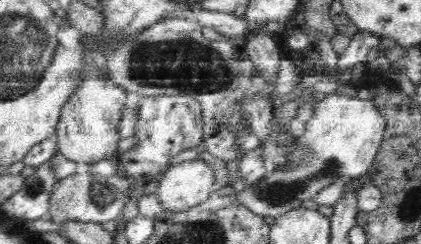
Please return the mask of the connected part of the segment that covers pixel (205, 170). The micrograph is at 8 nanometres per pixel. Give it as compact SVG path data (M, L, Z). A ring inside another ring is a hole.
M184 161L168 167L153 195L161 210L187 212L209 198L213 182L213 170L207 164Z

